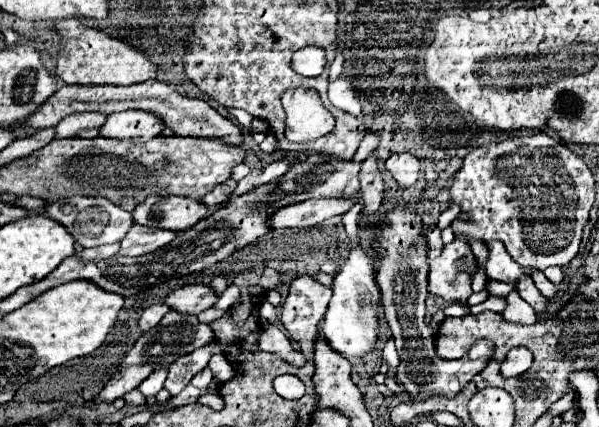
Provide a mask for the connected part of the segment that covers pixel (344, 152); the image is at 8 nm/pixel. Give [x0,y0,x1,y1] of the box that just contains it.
[299,104,367,160]

